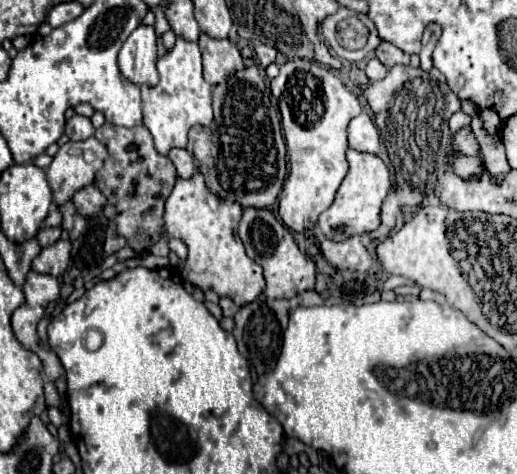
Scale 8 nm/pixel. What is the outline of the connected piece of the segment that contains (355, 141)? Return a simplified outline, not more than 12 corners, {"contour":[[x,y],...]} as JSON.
{"contour":[[368,113],[348,125],[348,145],[376,155],[380,133]]}

